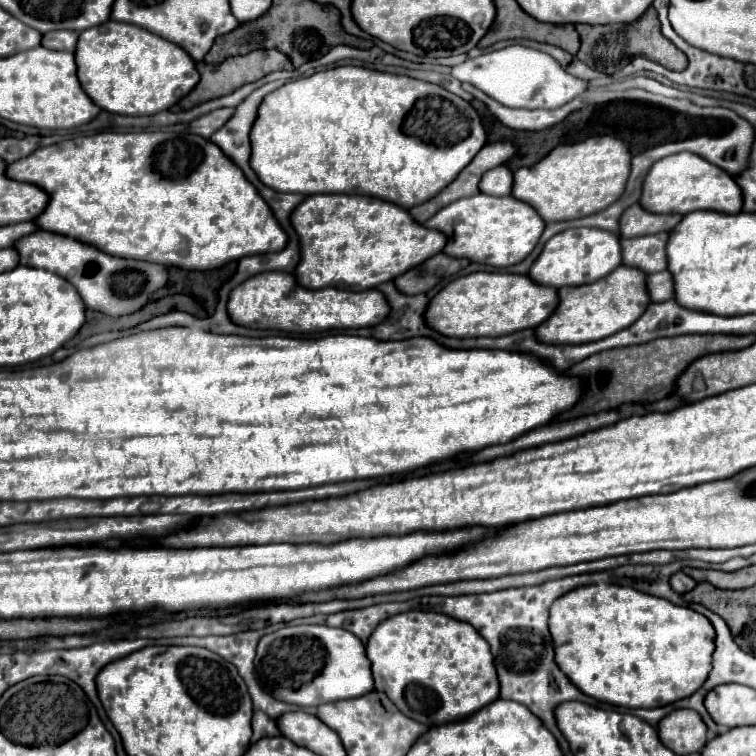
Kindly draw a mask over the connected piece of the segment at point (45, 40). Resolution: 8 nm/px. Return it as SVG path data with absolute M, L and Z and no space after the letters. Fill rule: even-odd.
M52 31L42 37L42 47L46 49L56 49L56 51L70 51L74 53L78 43L78 33L76 31Z

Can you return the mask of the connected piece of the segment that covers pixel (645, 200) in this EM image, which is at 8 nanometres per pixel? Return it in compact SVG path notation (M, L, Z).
M676 153L670 157L660 159L656 165L652 165L650 173L644 179L644 189L640 197L640 205L644 209L654 213L690 213L700 209L716 209L722 213L740 213L744 205L742 191L734 177L720 169L718 165L712 165L704 157L696 153Z

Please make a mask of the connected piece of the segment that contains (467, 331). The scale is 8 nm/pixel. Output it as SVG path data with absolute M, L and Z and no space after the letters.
M478 271L450 281L430 301L426 321L448 337L500 337L544 323L558 307L558 289L540 285L528 275Z

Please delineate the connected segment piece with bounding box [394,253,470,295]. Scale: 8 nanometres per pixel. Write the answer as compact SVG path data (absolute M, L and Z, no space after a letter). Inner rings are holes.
M438 253L436 257L430 257L428 261L410 269L408 273L396 277L394 283L402 293L410 293L410 295L424 293L424 291L430 291L432 287L436 287L442 279L456 275L468 263L470 263L468 259L458 259L458 257L450 257L446 253Z

